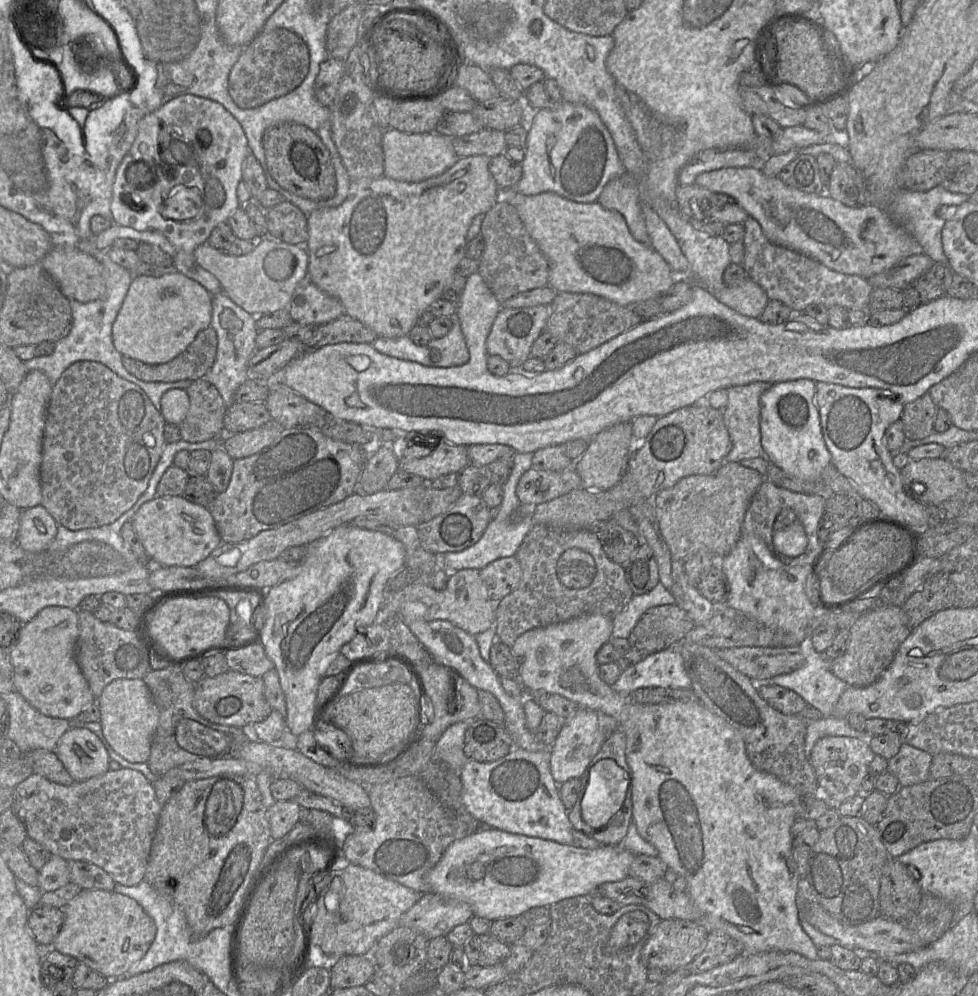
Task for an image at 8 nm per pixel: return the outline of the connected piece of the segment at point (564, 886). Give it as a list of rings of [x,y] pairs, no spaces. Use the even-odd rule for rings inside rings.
[[[492,828],[476,831],[452,842],[437,865],[427,874],[427,883],[432,893],[448,900],[467,903],[475,916],[494,921],[519,917],[535,907],[550,907],[576,896],[591,898],[592,892],[599,885],[627,878],[635,857],[635,854],[619,846],[601,845],[596,849],[586,849]]]

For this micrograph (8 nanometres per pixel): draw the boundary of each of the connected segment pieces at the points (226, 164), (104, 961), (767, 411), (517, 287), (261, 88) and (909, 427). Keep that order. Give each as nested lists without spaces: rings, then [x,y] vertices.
[[[182,95],[168,101],[141,119],[136,138],[116,170],[110,204],[113,223],[133,228],[137,231],[156,231],[161,233],[175,247],[174,266],[178,272],[197,281],[211,295],[221,292],[222,285],[219,280],[198,265],[193,253],[198,246],[206,243],[212,230],[217,225],[226,222],[229,216],[241,207],[241,203],[237,197],[237,186],[242,180],[242,163],[249,153],[248,141],[240,123],[218,102],[196,95]]]
[[[82,889],[65,907],[58,909],[63,909],[64,922],[53,942],[54,950],[74,957],[108,980],[124,976],[130,967],[143,958],[156,935],[154,921],[137,901],[114,891]]]
[[[810,379],[778,382],[760,397],[761,444],[766,458],[786,473],[806,481],[820,481],[822,470],[831,464],[814,402],[815,383]]]
[[[504,197],[484,214],[480,234],[485,247],[478,259],[478,272],[500,304],[521,292],[548,285],[547,259],[530,237],[517,210]]]
[[[276,28],[269,32],[261,31],[248,45],[243,55],[229,75],[229,94],[240,108],[255,108],[273,99],[288,94],[297,88],[309,72],[310,55],[306,43],[292,31]]]
[[[927,392],[917,400],[904,405],[900,417],[903,423],[905,438],[921,440],[934,431],[938,407]]]

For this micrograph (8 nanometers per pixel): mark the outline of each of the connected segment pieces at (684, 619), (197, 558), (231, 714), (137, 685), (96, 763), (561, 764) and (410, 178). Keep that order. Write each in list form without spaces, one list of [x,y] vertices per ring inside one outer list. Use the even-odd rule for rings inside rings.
[[[665,604],[646,610],[627,639],[631,648],[653,654],[676,648],[695,626],[677,604]]]
[[[182,495],[156,496],[139,508],[131,521],[155,566],[195,567],[222,544],[208,508],[194,504]]]
[[[228,670],[215,677],[204,676],[194,684],[193,707],[201,717],[212,723],[242,728],[265,720],[273,711],[264,696],[262,677]]]
[[[116,679],[97,699],[102,732],[113,750],[131,763],[147,763],[159,722],[159,709],[143,679]]]
[[[71,726],[58,740],[55,754],[75,782],[109,771],[110,757],[101,740],[90,730]]]
[[[580,707],[571,717],[564,720],[556,740],[550,747],[551,774],[558,785],[574,778],[582,778],[598,754],[608,735],[599,726],[598,713]]]
[[[393,128],[384,130],[384,176],[397,181],[417,183],[443,174],[460,158],[454,150],[453,137],[435,132],[409,134]]]

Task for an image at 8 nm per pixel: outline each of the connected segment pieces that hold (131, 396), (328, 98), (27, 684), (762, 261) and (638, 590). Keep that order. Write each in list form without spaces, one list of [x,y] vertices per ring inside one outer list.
[[[95,361],[71,364],[52,387],[47,408],[40,482],[41,505],[58,524],[77,531],[113,523],[129,510],[147,489],[163,452],[166,421],[148,395]]]
[[[328,58],[321,64],[314,83],[314,92],[318,102],[330,107],[336,97],[344,73],[344,61]]]
[[[48,606],[43,608],[31,621],[21,626],[17,639],[10,650],[14,689],[33,708],[45,716],[67,719],[72,722],[83,710],[96,701],[76,661],[75,650],[78,636],[77,610],[61,606]]]
[[[751,216],[743,222],[743,226],[745,234],[742,240],[742,266],[747,276],[765,291],[769,300],[782,302],[793,313],[803,312],[811,304],[823,304],[827,308],[841,306],[847,310],[868,309],[874,288],[867,279],[836,272],[800,252],[770,242],[759,222]]]
[[[642,542],[624,567],[626,580],[634,595],[645,594],[659,583],[659,571],[651,547]]]

